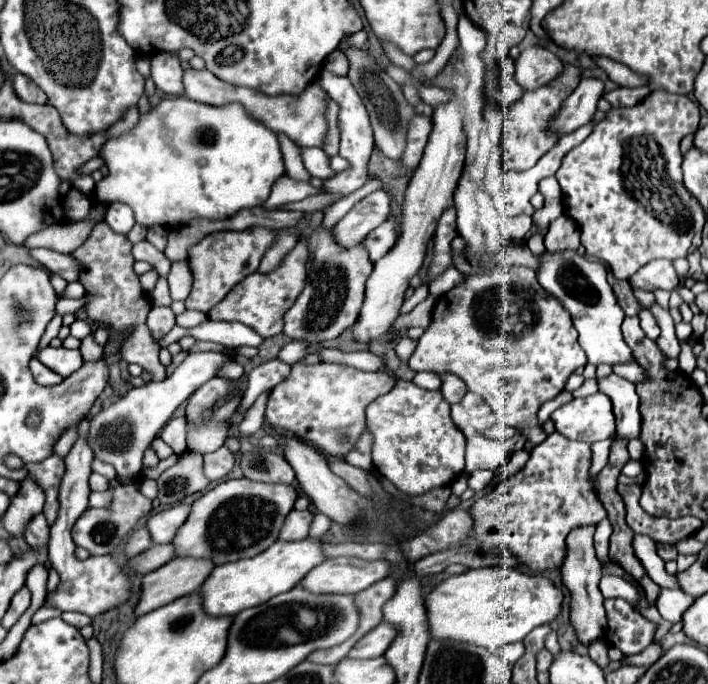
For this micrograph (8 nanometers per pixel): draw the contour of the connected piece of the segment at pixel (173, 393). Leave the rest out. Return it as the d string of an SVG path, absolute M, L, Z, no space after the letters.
M222 351L188 353L186 359L176 367L176 371L168 375L164 381L160 383L150 381L144 387L134 387L114 405L90 417L90 437L88 439L92 445L94 457L106 463L112 463L120 477L138 475L142 467L144 449L152 443L156 433L166 425L166 421L172 417L178 405L184 403L202 383L206 383L208 379L214 379L216 373L222 369L222 365L232 359L234 357L230 353L222 353Z

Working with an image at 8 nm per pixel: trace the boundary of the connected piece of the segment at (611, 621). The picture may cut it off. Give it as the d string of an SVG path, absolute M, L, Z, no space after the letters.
M616 597L606 599L604 607L608 617L606 637L610 645L618 647L626 655L636 655L652 643L656 625L650 623L640 613L636 613L630 603Z

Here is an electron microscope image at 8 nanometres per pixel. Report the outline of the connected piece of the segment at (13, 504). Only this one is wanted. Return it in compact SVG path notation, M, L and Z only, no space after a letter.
M34 479L20 481L18 495L10 499L10 507L2 517L2 525L12 535L22 535L24 525L44 507L44 491L34 483Z

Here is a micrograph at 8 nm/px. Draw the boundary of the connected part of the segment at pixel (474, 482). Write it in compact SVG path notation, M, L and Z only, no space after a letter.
M474 471L470 477L468 477L468 487L472 487L474 491L482 491L494 477L494 471Z

